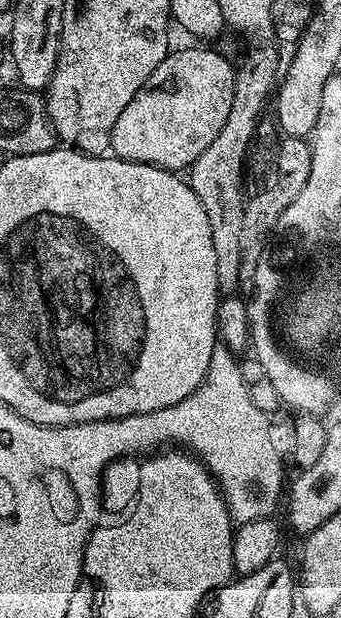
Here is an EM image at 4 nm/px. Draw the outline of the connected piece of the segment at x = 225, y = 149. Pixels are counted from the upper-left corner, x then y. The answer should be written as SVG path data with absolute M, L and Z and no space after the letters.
M254 48L243 58L242 68L240 64L236 72L232 110L228 110L224 127L208 145L208 150L204 150L204 154L200 154L200 158L196 158L196 162L188 169L190 189L196 194L196 198L200 198L200 206L204 206L204 214L208 214L208 226L212 229L212 247L216 254L218 286L226 294L233 293L238 287L239 235L245 210L244 195L242 196L242 167L246 164L246 151L249 150L250 139L258 128L262 107L265 104L267 107L279 76L278 56L272 49Z

